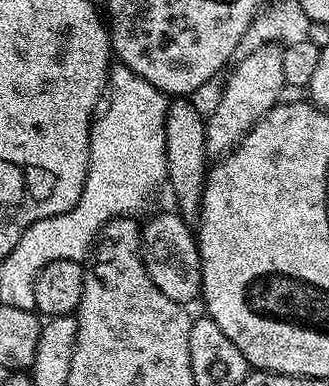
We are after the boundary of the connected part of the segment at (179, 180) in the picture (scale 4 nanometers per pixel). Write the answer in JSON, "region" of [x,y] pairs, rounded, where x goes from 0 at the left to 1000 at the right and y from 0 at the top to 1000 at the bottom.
{"region":[[[532,259],[508,280],[508,469],[520,503],[532,510],[538,549],[574,578],[605,570],[605,544],[617,536],[617,500],[635,448],[629,407],[629,319],[620,298],[581,259]]]}

